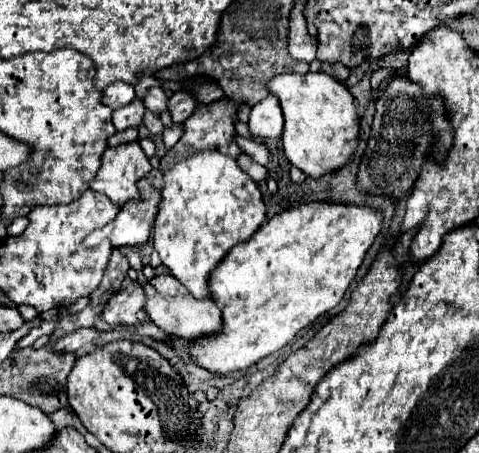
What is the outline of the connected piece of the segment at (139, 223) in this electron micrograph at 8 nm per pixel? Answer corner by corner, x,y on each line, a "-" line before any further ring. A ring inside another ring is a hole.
156,171
154,175
148,175
148,177
140,179
138,181
138,189
140,189
142,201
130,201
132,207
130,205
122,207
118,211
118,215
108,225
104,225
102,229
96,229
94,233
90,233
88,239
84,239
84,245
86,247
96,247
104,239
108,239
112,243
112,247
142,247
148,241
150,231
152,231
152,225
154,225
154,215
158,213
158,203
160,203
162,171

